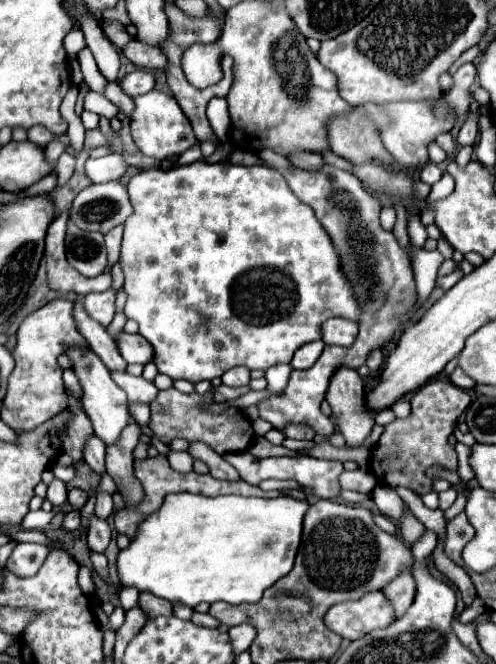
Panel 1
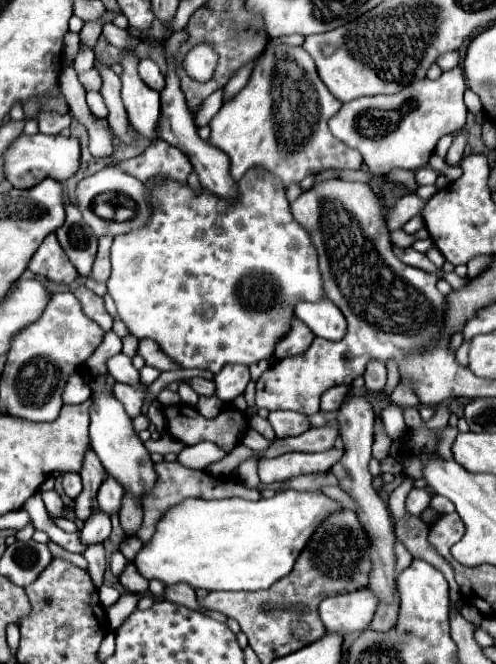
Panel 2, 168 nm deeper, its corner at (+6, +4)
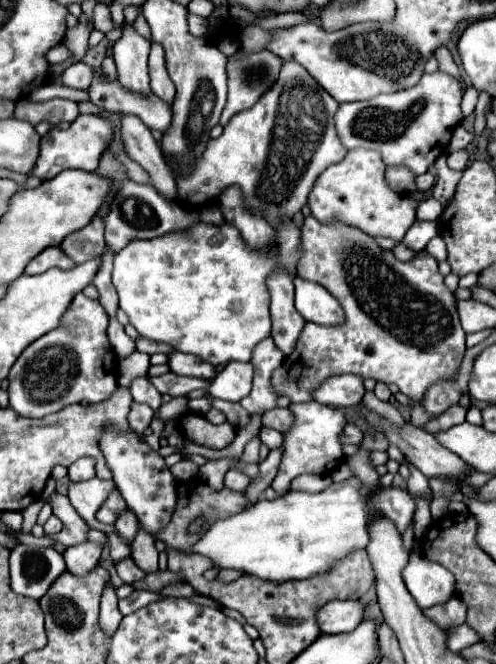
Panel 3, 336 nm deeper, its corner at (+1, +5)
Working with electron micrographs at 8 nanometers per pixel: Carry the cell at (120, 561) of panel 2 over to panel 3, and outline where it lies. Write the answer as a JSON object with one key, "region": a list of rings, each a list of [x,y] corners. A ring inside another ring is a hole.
{"region":[[[107,534],[107,542],[109,542],[109,548],[111,548],[111,558],[113,558],[113,562],[119,562],[119,560],[123,560],[125,556],[129,556],[131,554],[131,548],[119,538],[119,534]]]}

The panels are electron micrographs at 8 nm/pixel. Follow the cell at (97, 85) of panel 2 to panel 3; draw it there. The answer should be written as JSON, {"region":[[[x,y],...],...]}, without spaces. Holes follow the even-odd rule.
{"region":[[[77,62],[61,74],[61,82],[75,90],[87,90],[89,82],[91,82],[91,68],[83,62]]]}

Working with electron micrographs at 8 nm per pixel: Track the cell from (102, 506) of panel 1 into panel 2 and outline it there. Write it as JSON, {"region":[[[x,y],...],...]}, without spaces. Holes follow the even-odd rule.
{"region":[[[96,509],[84,523],[82,531],[80,531],[80,537],[82,537],[82,543],[86,545],[92,545],[94,541],[104,541],[112,531],[112,525],[110,525],[110,517],[102,511],[102,509]]]}

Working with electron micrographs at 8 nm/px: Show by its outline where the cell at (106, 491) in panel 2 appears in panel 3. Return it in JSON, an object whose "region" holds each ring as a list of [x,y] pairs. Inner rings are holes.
{"region":[[[125,512],[125,514],[117,520],[115,528],[117,528],[117,532],[131,544],[133,538],[135,538],[135,534],[137,534],[137,530],[139,530],[139,522],[137,522],[137,518],[135,518],[133,512]]]}

